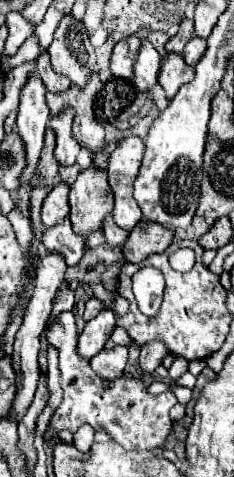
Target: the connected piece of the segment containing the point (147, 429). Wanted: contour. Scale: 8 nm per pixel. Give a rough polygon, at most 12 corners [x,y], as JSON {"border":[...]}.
{"border":[[72,311],[50,329],[62,403],[50,429],[88,423],[128,451],[164,447],[172,391],[100,377],[78,355]]}

